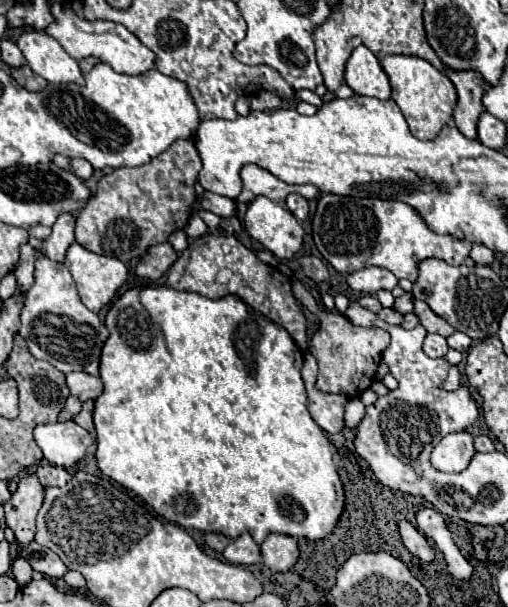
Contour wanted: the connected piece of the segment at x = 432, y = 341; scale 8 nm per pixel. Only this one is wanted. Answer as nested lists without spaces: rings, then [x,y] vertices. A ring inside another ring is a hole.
[[[427,334],[425,336],[425,342],[423,342],[423,352],[429,356],[429,358],[441,358],[445,356],[449,350],[447,346],[447,340],[439,334]]]

